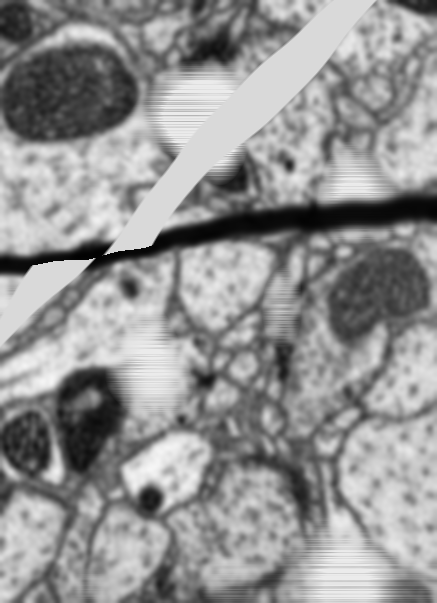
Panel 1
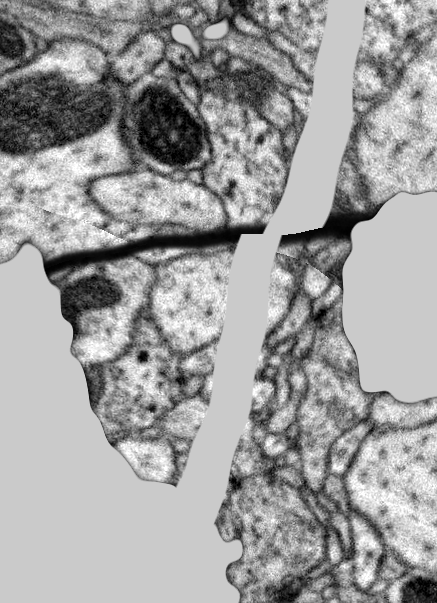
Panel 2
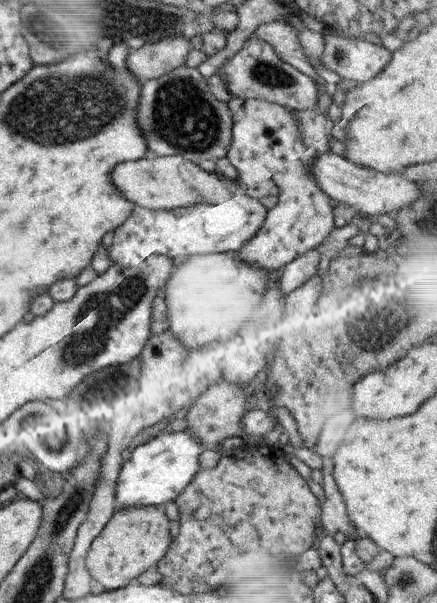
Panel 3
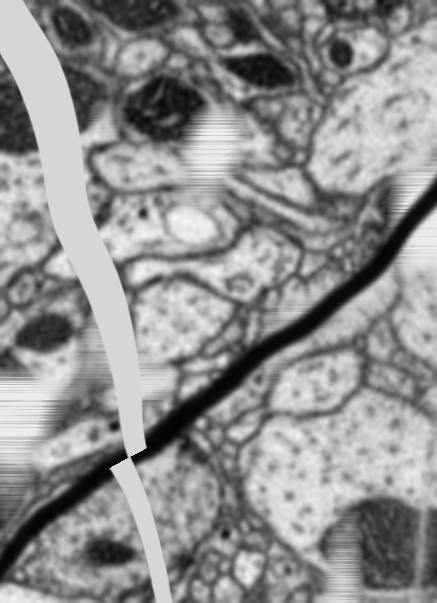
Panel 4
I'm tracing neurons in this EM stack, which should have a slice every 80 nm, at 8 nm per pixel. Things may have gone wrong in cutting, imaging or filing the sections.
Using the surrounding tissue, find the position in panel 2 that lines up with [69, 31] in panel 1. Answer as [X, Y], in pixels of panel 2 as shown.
[61, 40]

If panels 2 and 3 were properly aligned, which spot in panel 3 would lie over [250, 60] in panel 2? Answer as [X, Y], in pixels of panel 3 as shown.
[286, 52]

